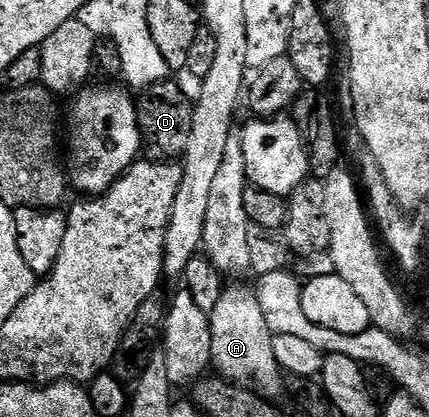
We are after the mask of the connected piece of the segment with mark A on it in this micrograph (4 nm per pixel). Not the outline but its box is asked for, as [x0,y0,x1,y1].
[209,288,285,399]

